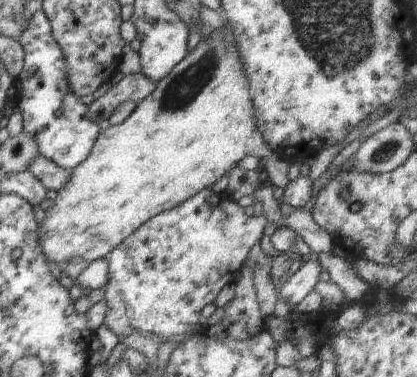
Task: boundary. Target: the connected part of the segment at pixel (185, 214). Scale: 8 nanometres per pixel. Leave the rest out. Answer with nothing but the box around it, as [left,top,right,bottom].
[103,188,266,343]

